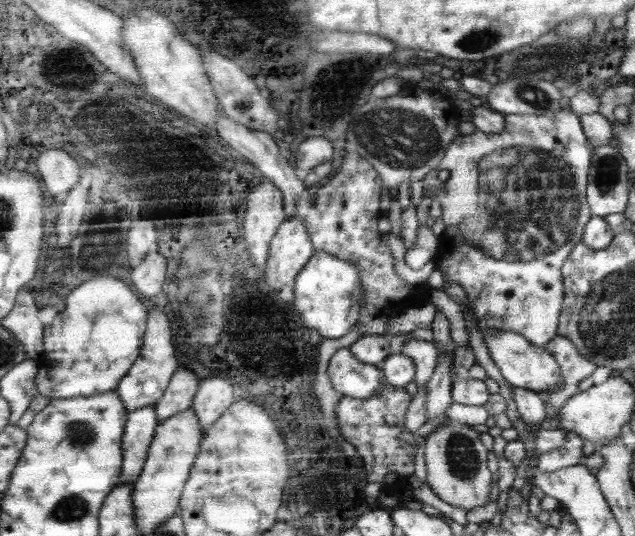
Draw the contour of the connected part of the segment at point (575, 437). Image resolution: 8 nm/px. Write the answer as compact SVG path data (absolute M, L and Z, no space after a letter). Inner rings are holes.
M565 428L562 431L565 433L563 446L539 456L535 467L537 470L557 471L579 463L581 455L583 455L585 438L577 434L576 431L565 430Z

